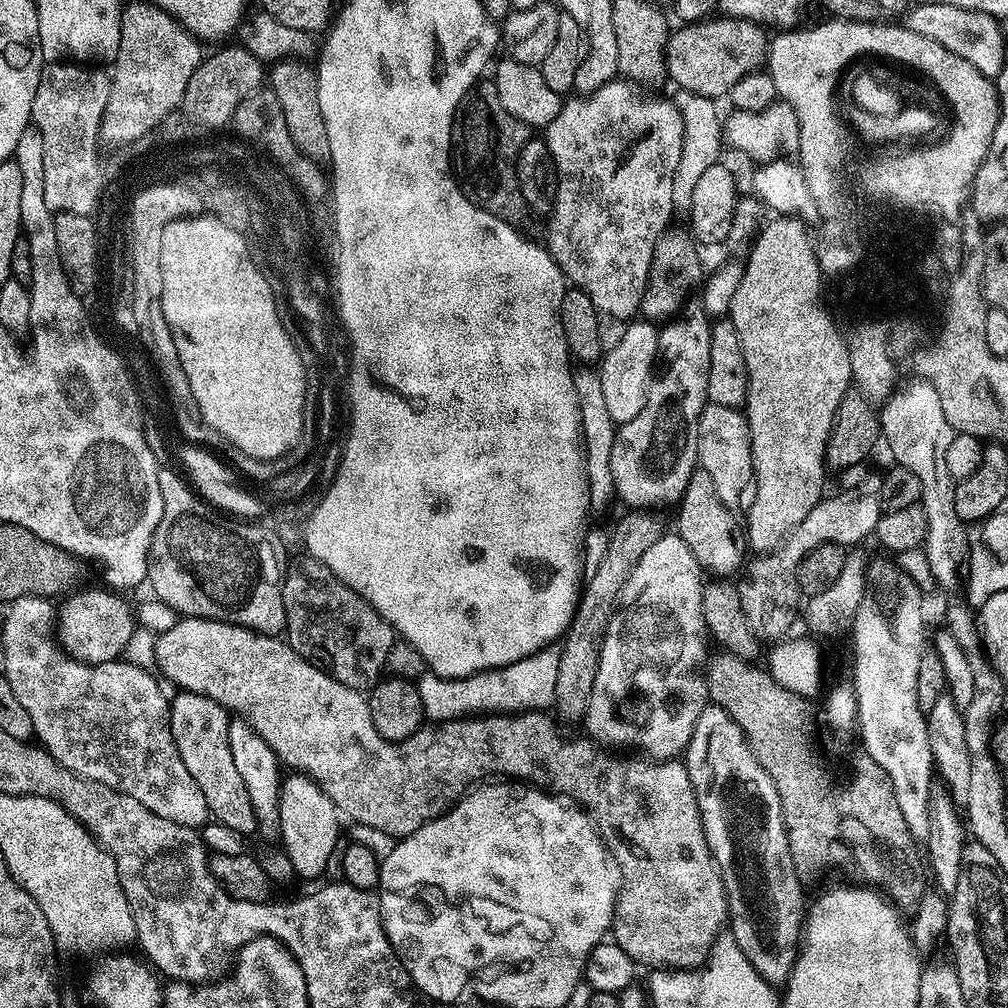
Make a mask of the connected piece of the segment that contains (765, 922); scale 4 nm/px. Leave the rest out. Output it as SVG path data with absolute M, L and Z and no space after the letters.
M709 703L698 714L694 734L683 753L682 762L688 767L690 782L696 787L696 801L702 818L706 840L716 865L720 867L722 882L728 899L730 935L738 942L742 954L750 958L750 966L762 974L768 983L780 986L787 981L802 943L802 929L806 923L806 899L800 889L802 877L797 872L784 825L782 802L774 786L774 778L762 770L758 758L750 750L738 722L717 704Z

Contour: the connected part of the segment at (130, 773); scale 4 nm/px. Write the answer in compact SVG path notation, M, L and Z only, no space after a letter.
M20 596L7 605L8 617L4 620L2 674L14 690L14 698L30 714L35 739L66 770L102 782L115 792L130 794L130 798L142 802L158 818L170 818L178 826L202 829L210 820L206 797L198 790L198 782L194 782L190 770L186 770L178 746L174 746L174 734L170 730L172 706L160 688L160 680L123 658L101 664L83 664L72 659L60 647L58 608L52 603L46 596Z

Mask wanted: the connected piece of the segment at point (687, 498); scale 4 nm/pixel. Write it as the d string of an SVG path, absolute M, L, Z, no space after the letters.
M697 467L696 471L690 474L690 482L678 501L679 508L675 531L682 538L682 542L690 546L690 554L694 554L701 569L705 573L712 572L708 574L716 578L731 577L731 572L738 571L744 560L746 532L741 521L740 524L736 521L737 513L718 498L713 479L702 467Z

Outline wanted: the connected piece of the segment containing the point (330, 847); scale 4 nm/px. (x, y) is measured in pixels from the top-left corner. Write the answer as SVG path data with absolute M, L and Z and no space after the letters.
M288 774L280 785L279 839L283 852L293 863L296 876L301 880L312 880L324 876L326 861L334 854L334 846L342 838L340 832L341 813L336 804L315 780L303 774Z

